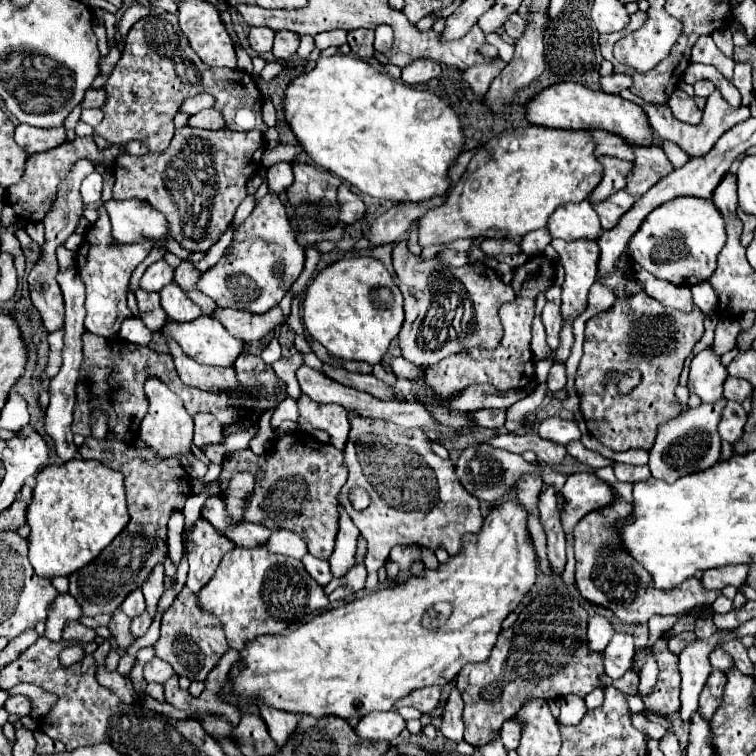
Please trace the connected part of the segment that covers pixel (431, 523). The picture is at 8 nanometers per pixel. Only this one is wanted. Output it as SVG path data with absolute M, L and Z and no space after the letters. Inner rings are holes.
M353 417L349 423L351 431L343 449L349 479L337 499L369 545L365 589L378 589L379 567L385 565L395 545L425 545L433 551L445 545L449 555L457 555L461 537L465 533L479 533L483 517L479 501L459 483L455 465L431 451L431 443L421 429L405 429L383 419L363 417ZM351 487L363 487L371 495L371 505L365 511L351 507L347 497Z

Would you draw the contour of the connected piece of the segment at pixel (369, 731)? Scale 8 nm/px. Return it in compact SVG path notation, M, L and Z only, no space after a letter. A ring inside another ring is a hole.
M387 711L387 713L369 713L365 715L355 731L363 739L385 739L393 741L399 737L399 733L405 729L405 719L397 711Z

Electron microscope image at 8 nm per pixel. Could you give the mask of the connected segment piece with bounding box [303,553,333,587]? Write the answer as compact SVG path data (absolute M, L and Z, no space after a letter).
M305 555L303 557L303 565L307 569L307 573L317 581L321 583L323 587L333 579L333 573L331 573L331 567L329 567L329 561L323 561L323 559L317 559L313 555Z

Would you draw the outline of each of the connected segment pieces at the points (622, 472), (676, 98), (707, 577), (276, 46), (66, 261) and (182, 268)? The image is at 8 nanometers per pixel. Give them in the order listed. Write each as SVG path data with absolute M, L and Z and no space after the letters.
M615 463L613 465L615 469L615 477L619 481L627 481L627 483L637 483L637 481L645 481L651 477L649 473L649 467L643 465L643 467L635 467L635 465L623 465L623 463Z
M677 89L671 99L669 99L669 109L673 111L673 115L683 121L683 123L699 123L702 120L703 110L699 109L693 101L693 97L689 97L687 93L683 93L681 89Z
M746 564L727 565L722 567L715 567L711 571L703 573L703 589L723 589L727 585L733 587L741 587L745 583L749 566Z
M277 31L273 43L273 57L277 61L287 61L299 47L299 35L293 31Z
M59 245L57 247L57 259L63 263L61 269L69 269L73 265L73 261L75 261L75 253L69 251L69 249L65 249L65 245Z
M181 263L175 269L175 283L183 289L197 289L195 283L199 277L201 277L201 273L193 267L193 263Z

